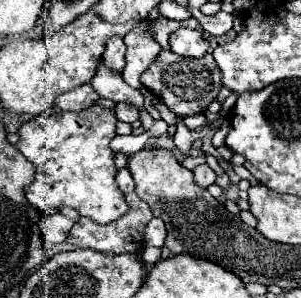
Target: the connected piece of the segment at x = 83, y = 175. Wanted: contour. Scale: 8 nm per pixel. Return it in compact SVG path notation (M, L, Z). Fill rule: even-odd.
M99 104L81 112L63 112L61 116L41 114L25 122L19 128L17 148L35 166L35 178L25 186L29 204L41 210L71 206L81 216L89 216L99 224L121 218L129 206L115 184L117 168L113 164L113 150L109 148L109 142L115 136L115 124L115 112L105 110Z

